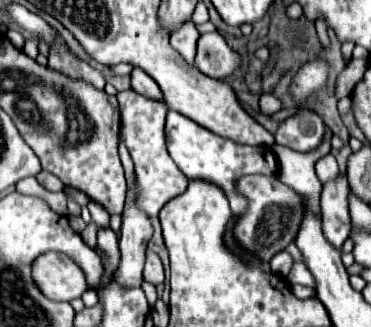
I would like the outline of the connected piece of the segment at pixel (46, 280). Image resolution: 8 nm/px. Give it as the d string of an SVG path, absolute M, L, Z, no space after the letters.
M44 253L34 261L34 281L54 301L72 301L88 289L84 271L64 253Z

